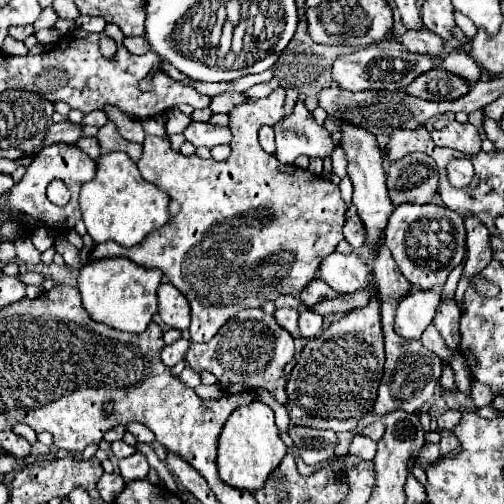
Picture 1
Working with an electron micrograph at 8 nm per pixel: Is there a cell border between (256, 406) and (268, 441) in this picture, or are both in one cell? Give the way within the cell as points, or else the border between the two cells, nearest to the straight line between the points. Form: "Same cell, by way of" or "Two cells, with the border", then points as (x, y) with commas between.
Same cell, by way of (261, 425)

